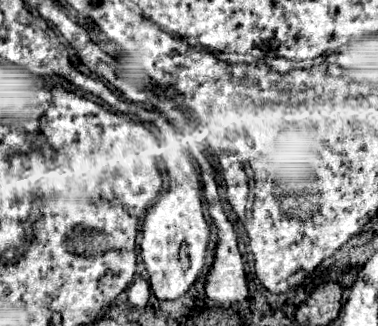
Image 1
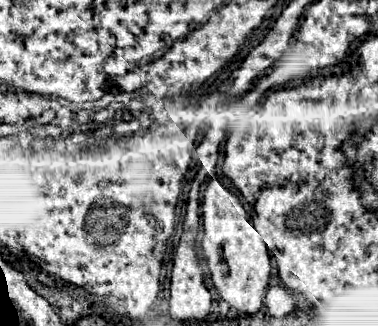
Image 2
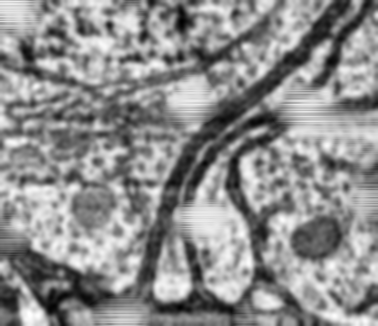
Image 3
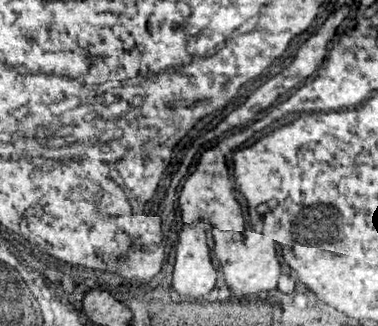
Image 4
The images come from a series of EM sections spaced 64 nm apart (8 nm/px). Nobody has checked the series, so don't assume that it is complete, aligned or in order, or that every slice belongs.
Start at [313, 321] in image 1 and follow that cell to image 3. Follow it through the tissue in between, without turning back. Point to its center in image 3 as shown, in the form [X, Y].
[77, 313]

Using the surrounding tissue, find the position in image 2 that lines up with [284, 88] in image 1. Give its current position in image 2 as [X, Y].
[101, 124]

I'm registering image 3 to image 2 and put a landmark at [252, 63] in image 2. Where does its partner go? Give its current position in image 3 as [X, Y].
[283, 84]

